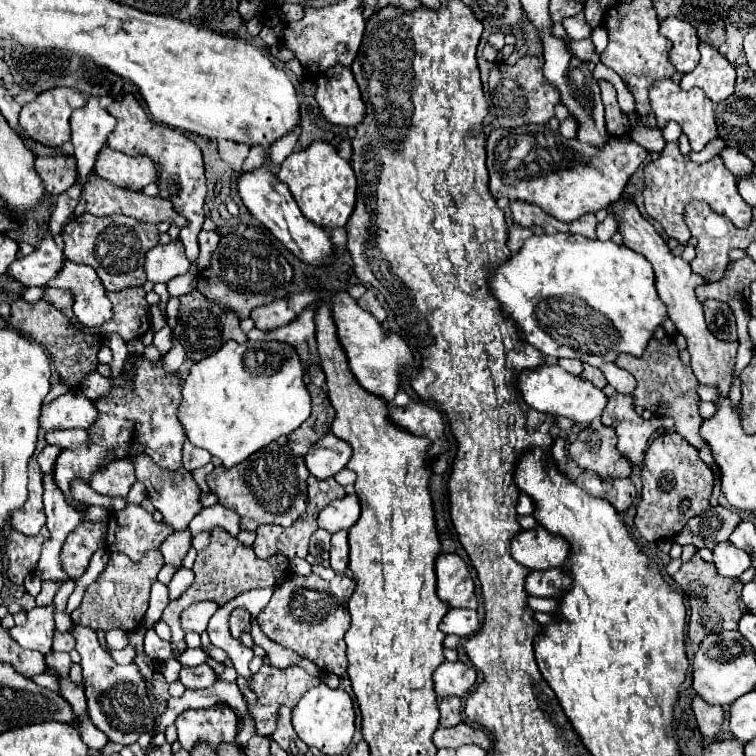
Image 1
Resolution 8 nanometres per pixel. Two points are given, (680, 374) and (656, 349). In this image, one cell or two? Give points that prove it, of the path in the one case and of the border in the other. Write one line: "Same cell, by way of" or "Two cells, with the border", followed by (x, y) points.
Same cell, by way of (678, 368)

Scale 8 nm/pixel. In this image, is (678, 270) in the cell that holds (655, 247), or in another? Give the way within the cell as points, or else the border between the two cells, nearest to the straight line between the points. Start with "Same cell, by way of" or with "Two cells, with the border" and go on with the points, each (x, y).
Same cell, by way of (667, 258)

